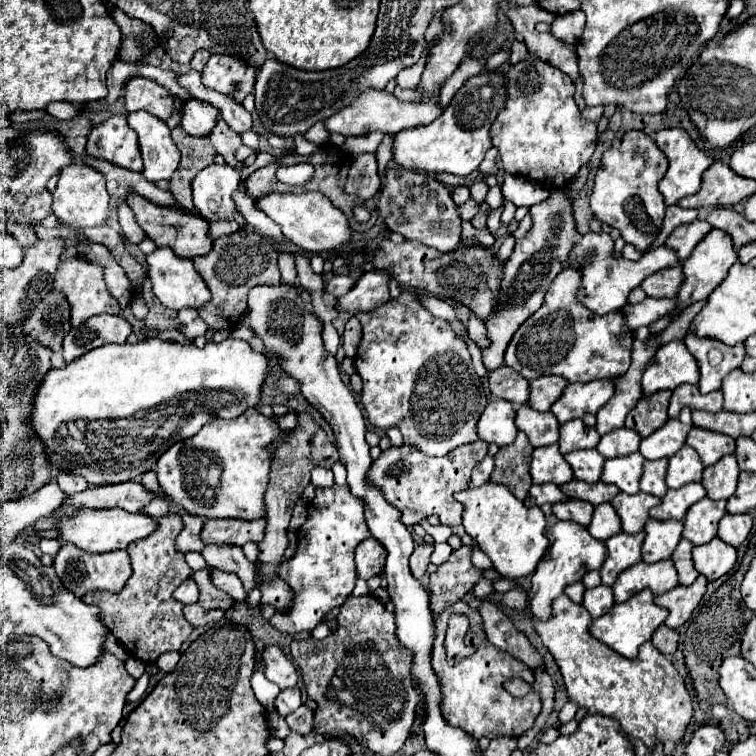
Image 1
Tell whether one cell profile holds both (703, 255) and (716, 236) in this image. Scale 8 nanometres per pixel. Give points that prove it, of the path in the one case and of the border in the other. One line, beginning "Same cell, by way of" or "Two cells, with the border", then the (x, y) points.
Same cell, by way of (706, 259)

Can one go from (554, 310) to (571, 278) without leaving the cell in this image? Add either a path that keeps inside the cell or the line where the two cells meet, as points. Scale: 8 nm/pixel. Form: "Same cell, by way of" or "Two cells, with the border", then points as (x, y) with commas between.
Same cell, by way of (559, 294)

